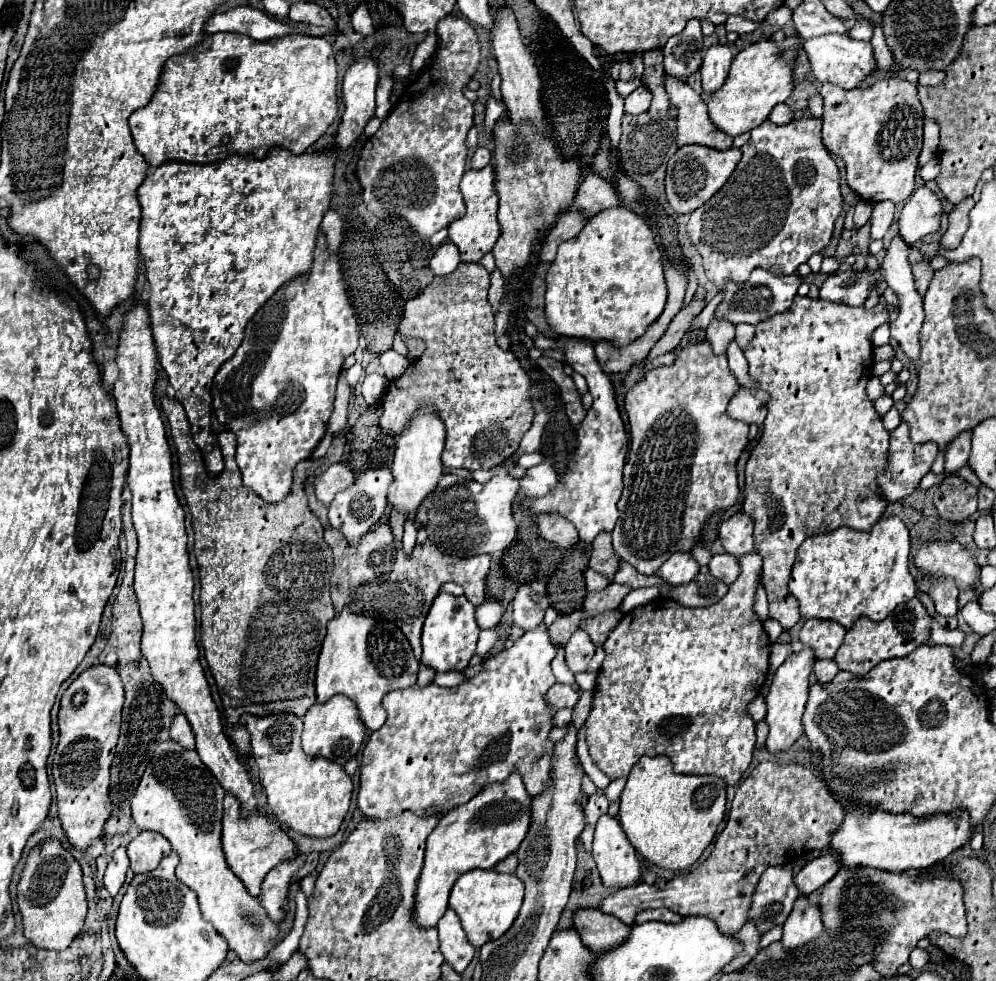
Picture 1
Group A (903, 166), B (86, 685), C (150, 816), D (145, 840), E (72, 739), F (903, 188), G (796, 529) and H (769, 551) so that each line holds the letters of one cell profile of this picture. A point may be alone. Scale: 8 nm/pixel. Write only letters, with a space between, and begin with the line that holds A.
A F
B E
C
D
G H

